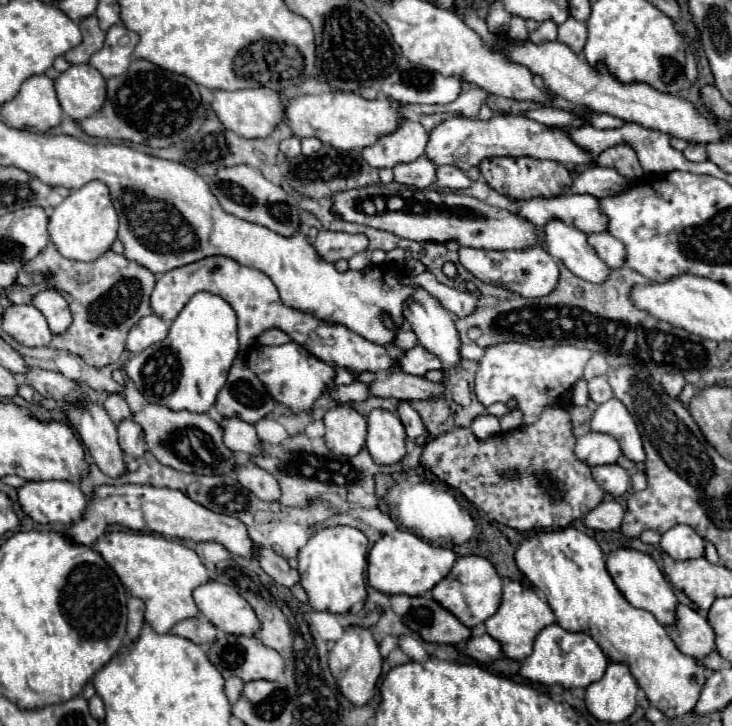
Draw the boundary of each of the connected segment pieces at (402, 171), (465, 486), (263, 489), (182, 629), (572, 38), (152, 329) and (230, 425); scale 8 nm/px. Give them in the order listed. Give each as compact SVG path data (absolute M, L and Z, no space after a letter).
M426 156L408 164L398 164L394 168L394 182L404 186L414 186L420 190L428 188L430 184L436 182L436 166Z
M552 406L542 410L538 422L490 436L486 440L476 438L470 428L456 428L454 432L448 432L444 436L436 436L424 444L420 462L450 488L460 490L478 510L482 510L496 522L520 532L546 530L546 528L556 530L556 528L566 528L574 520L584 518L590 510L594 510L604 500L604 492L590 478L588 464L584 464L574 454L574 446L576 446L576 436L574 436L570 412L566 408Z
M238 464L236 472L238 472L240 484L246 486L254 496L266 502L278 502L280 498L278 482L274 482L274 478L270 478L270 474L266 474L262 468L258 468L256 464L248 464L248 466Z
M196 616L196 618L186 618L186 620L178 622L170 630L170 634L188 638L194 644L210 644L216 638L216 626L210 624L204 616Z
M570 16L564 24L558 26L558 42L570 46L570 50L580 54L584 48L584 42L586 42L586 24L578 22Z
M150 314L146 318L142 318L138 322L138 326L134 326L134 330L130 330L128 340L126 340L126 350L130 350L132 354L138 354L142 350L146 350L148 346L152 346L154 342L162 342L162 338L166 338L170 326L158 318L156 314Z
M224 418L224 444L234 452L246 452L250 456L262 454L262 442L256 434L256 428L248 422L242 422L240 418Z

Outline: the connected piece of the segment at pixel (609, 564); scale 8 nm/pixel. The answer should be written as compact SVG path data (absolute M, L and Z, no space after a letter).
M618 548L606 556L606 568L614 578L614 584L618 586L618 590L632 606L652 612L658 618L658 622L664 626L670 626L674 622L674 610L678 606L678 600L652 556L638 552L634 548Z

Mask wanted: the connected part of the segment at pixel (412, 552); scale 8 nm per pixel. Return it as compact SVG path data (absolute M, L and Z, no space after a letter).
M396 530L384 534L368 554L368 584L382 594L406 594L406 596L422 596L432 590L456 562L456 554L448 548L432 546L420 536L408 530Z

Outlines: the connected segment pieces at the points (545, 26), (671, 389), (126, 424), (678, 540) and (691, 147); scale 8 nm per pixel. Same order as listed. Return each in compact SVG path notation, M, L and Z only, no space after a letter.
M546 20L540 24L540 28L534 32L534 36L542 42L552 42L556 40L556 24L552 20Z
M676 372L676 374L664 374L662 380L660 380L660 384L662 384L662 388L666 390L666 394L670 394L670 396L678 396L678 394L682 392L686 380L684 380L682 374Z
M130 418L118 424L118 438L122 450L128 456L142 458L142 454L146 452L146 442L142 442L142 428L136 422L130 422Z
M674 526L668 532L662 534L660 546L664 552L668 552L674 560L690 560L690 558L702 558L704 556L704 544L706 540L696 534L690 526Z
M688 144L688 148L684 150L684 156L690 162L704 162L706 160L706 152L704 152L702 144Z

